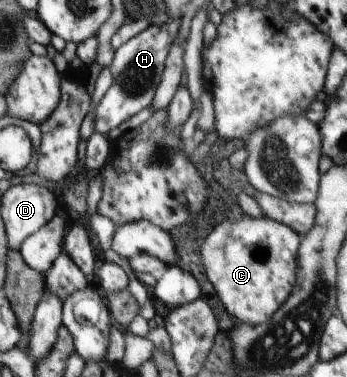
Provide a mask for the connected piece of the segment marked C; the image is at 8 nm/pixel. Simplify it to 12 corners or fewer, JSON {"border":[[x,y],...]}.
{"border":[[214,221],[203,267],[229,315],[267,324],[294,289],[302,237]]}

